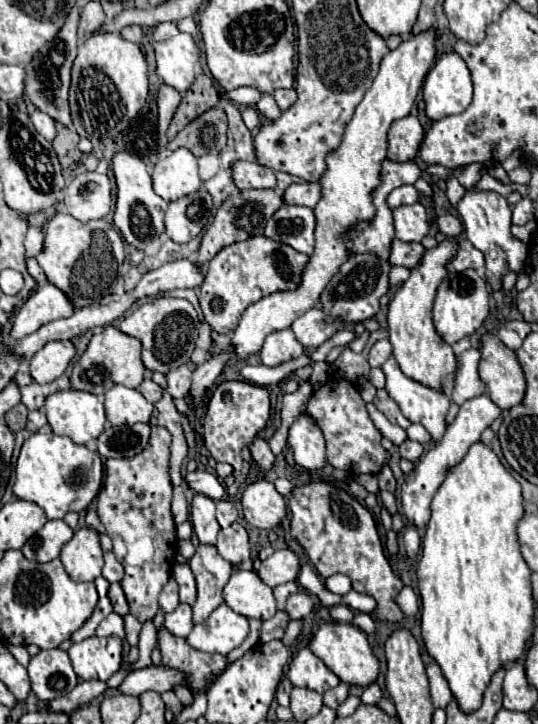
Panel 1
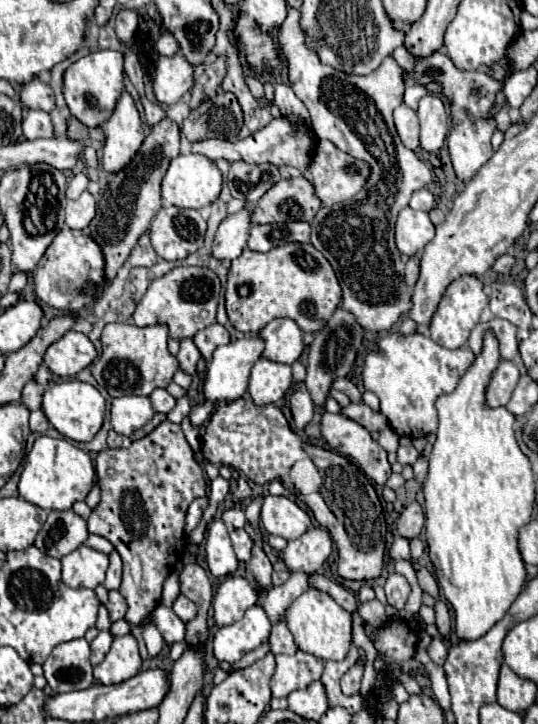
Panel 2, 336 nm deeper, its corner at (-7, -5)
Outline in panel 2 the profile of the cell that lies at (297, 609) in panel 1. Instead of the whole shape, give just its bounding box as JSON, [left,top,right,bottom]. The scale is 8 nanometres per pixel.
[270,623,298,655]

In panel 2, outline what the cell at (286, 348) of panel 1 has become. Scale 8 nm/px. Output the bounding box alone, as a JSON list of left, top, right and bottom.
[248,359,292,405]

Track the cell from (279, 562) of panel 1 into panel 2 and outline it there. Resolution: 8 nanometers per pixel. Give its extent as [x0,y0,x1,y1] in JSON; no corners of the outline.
[282,527,332,573]

